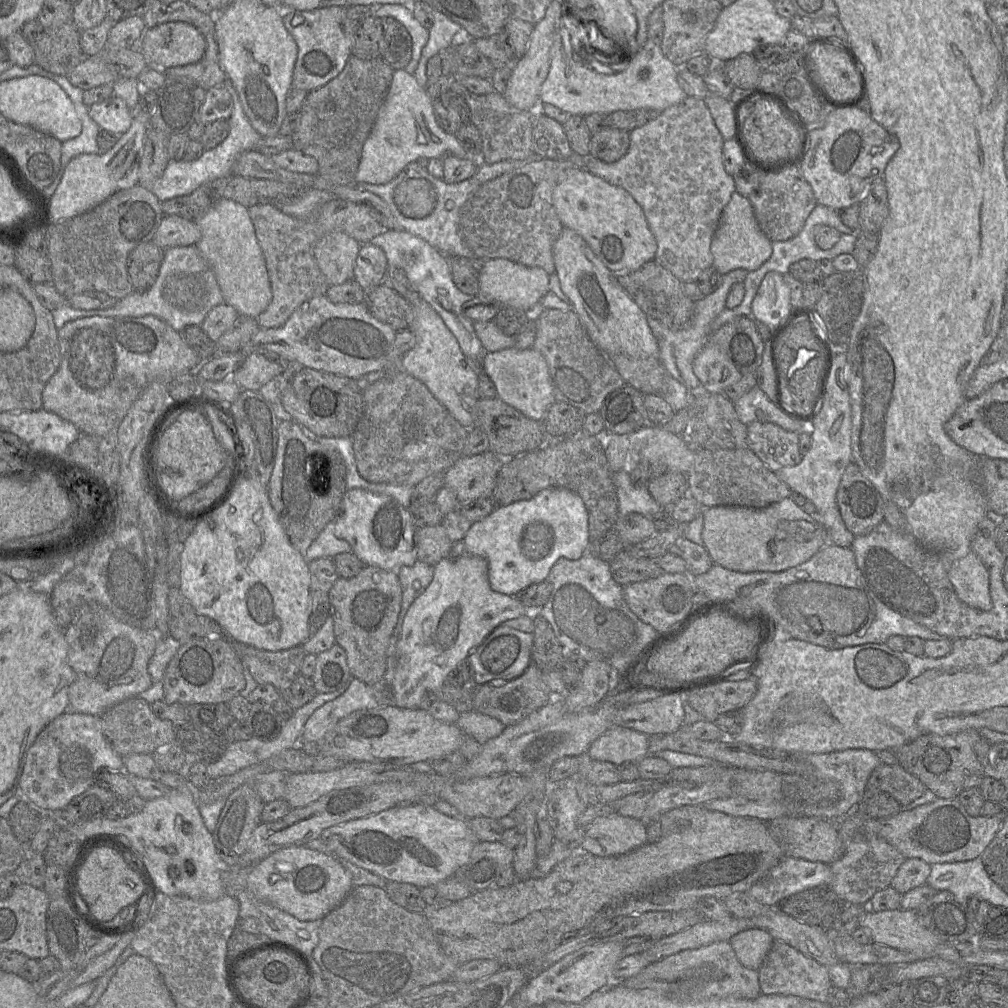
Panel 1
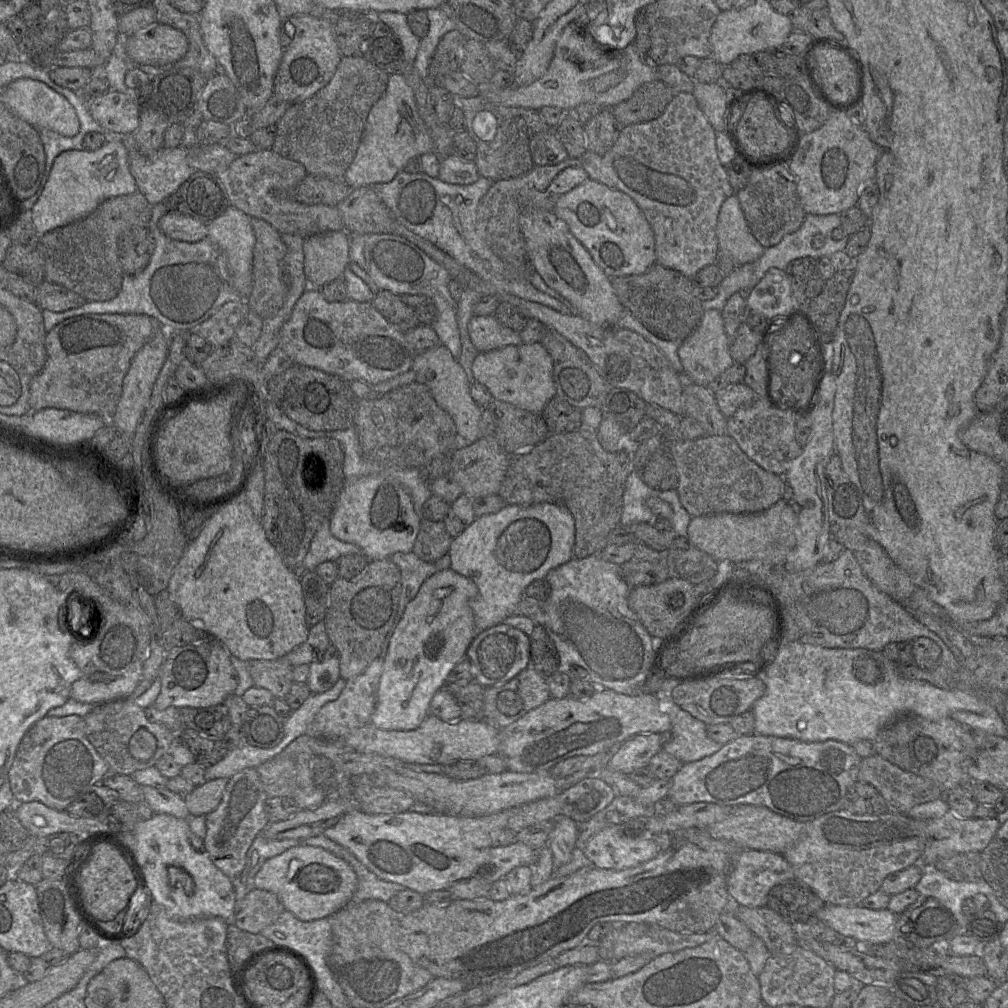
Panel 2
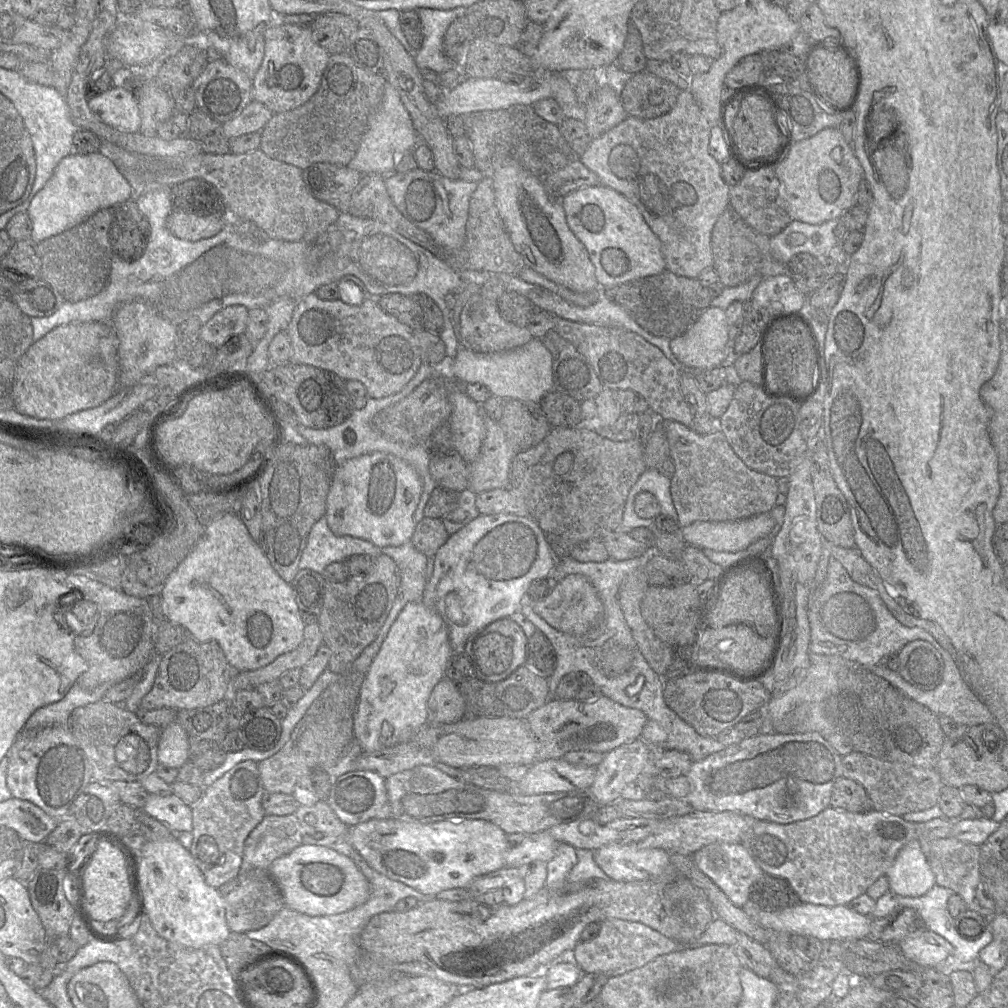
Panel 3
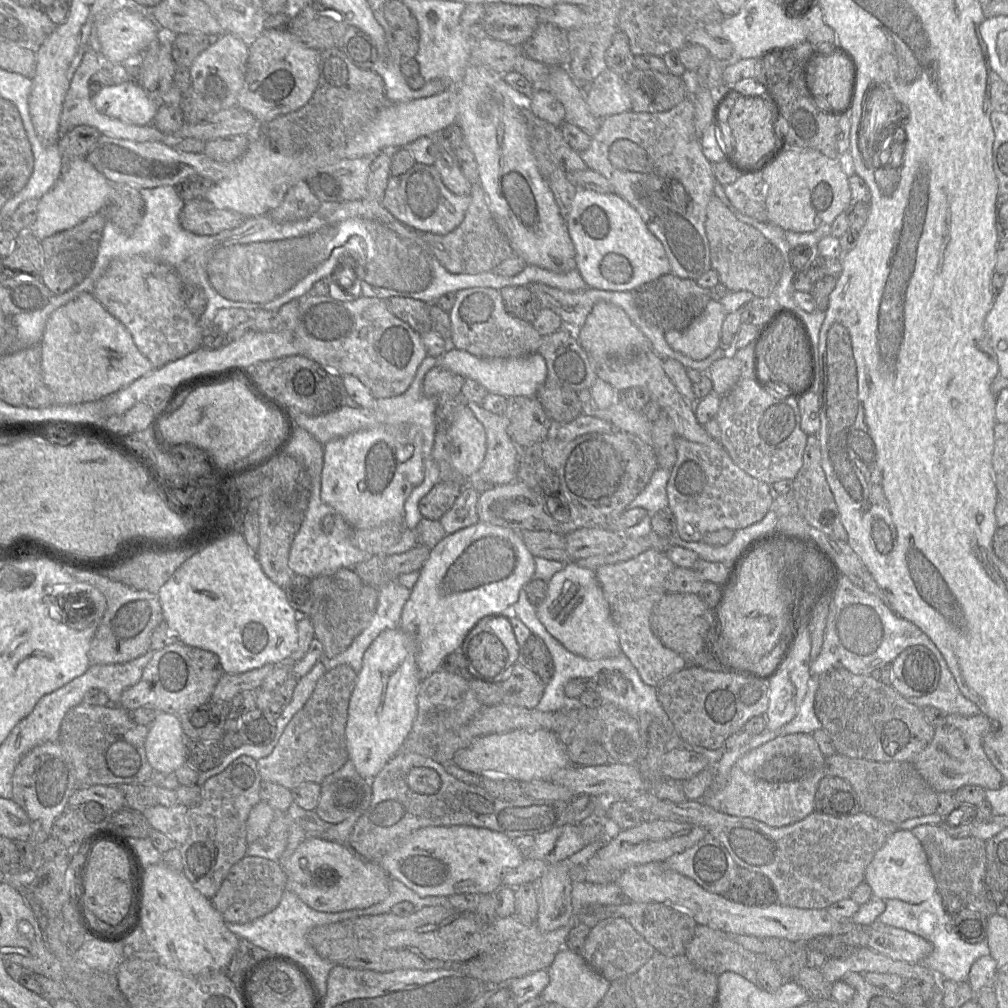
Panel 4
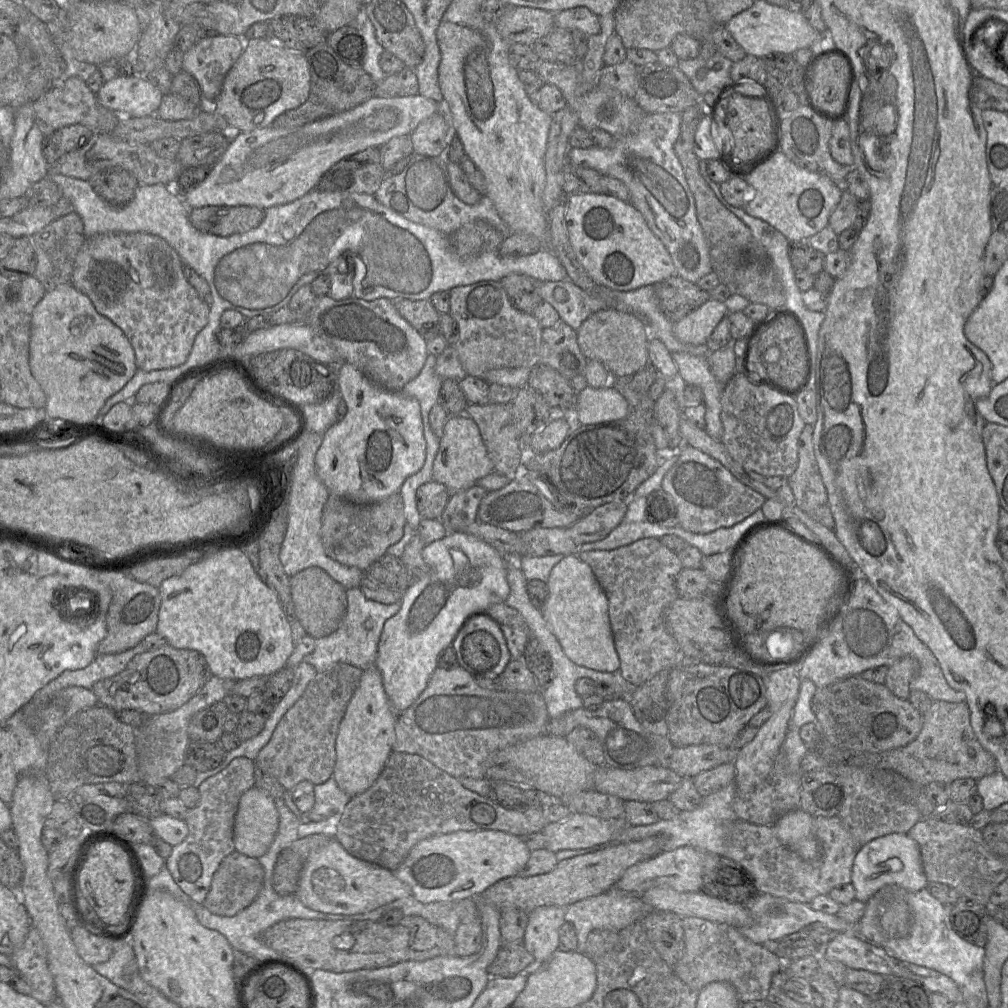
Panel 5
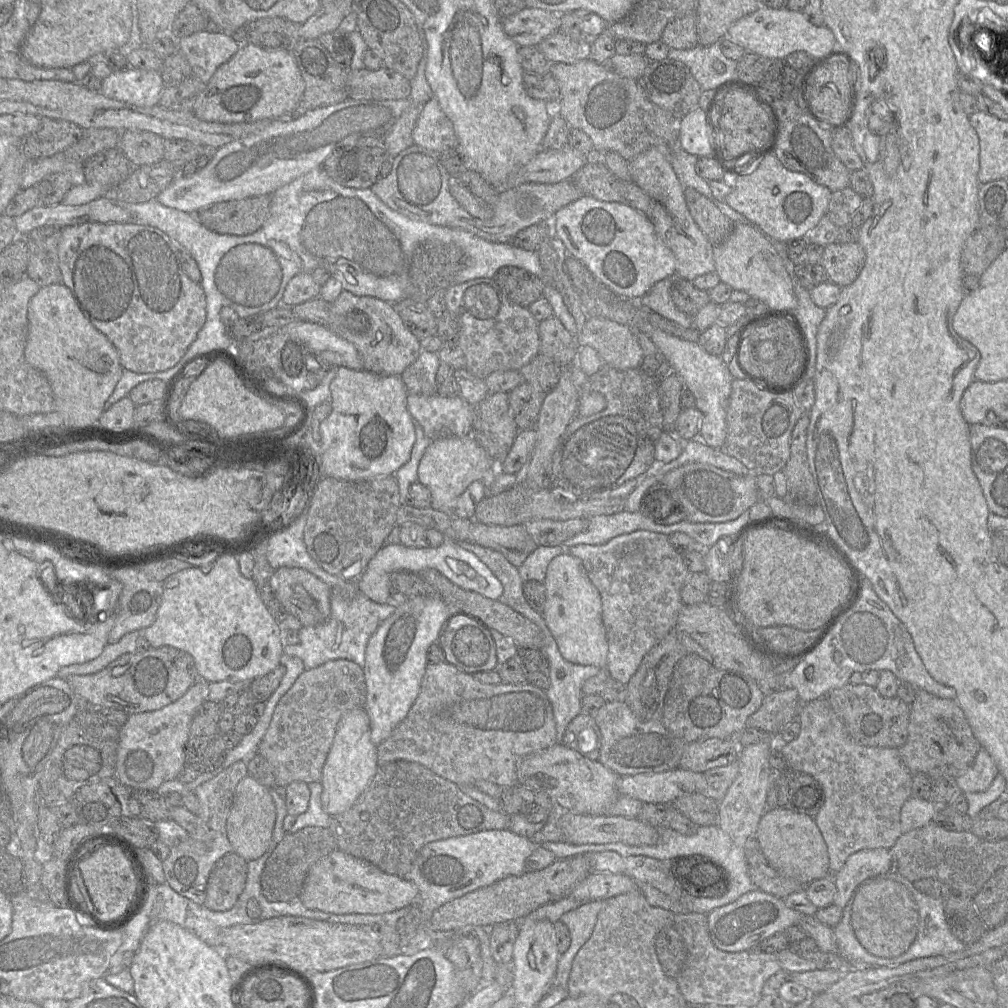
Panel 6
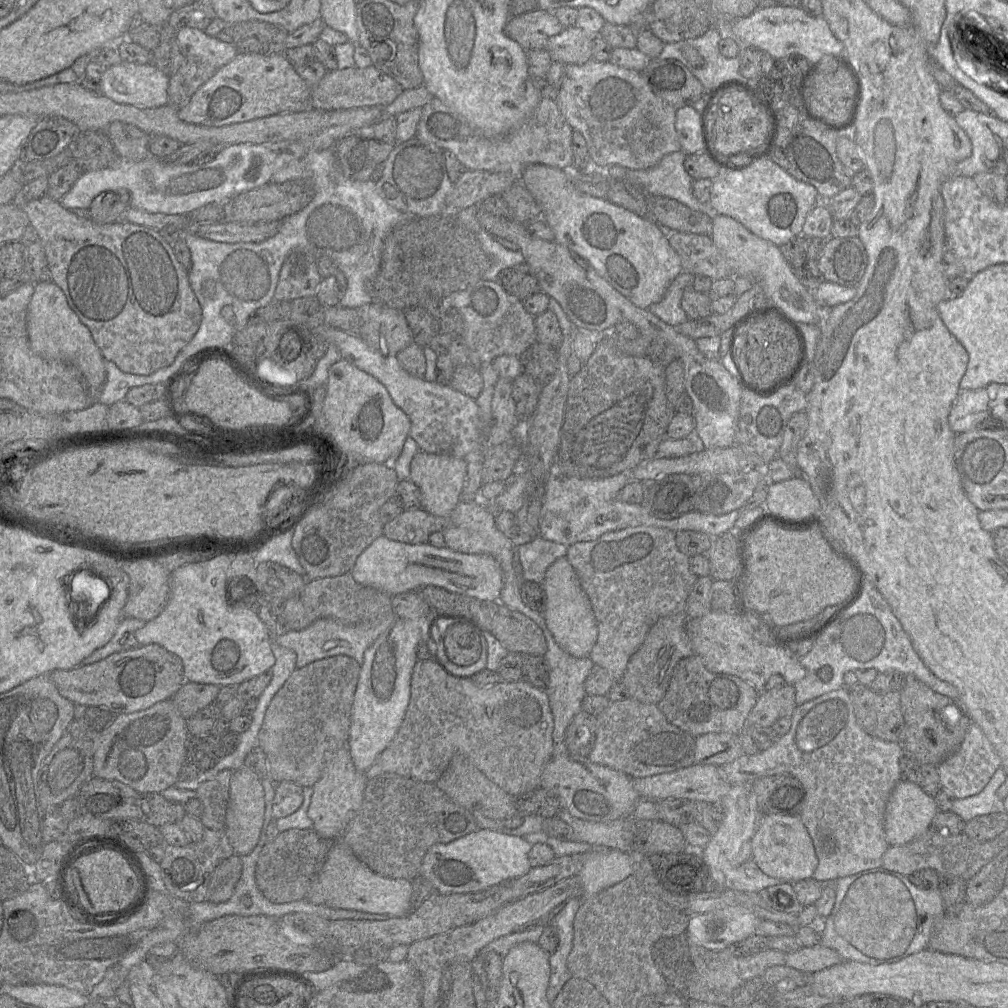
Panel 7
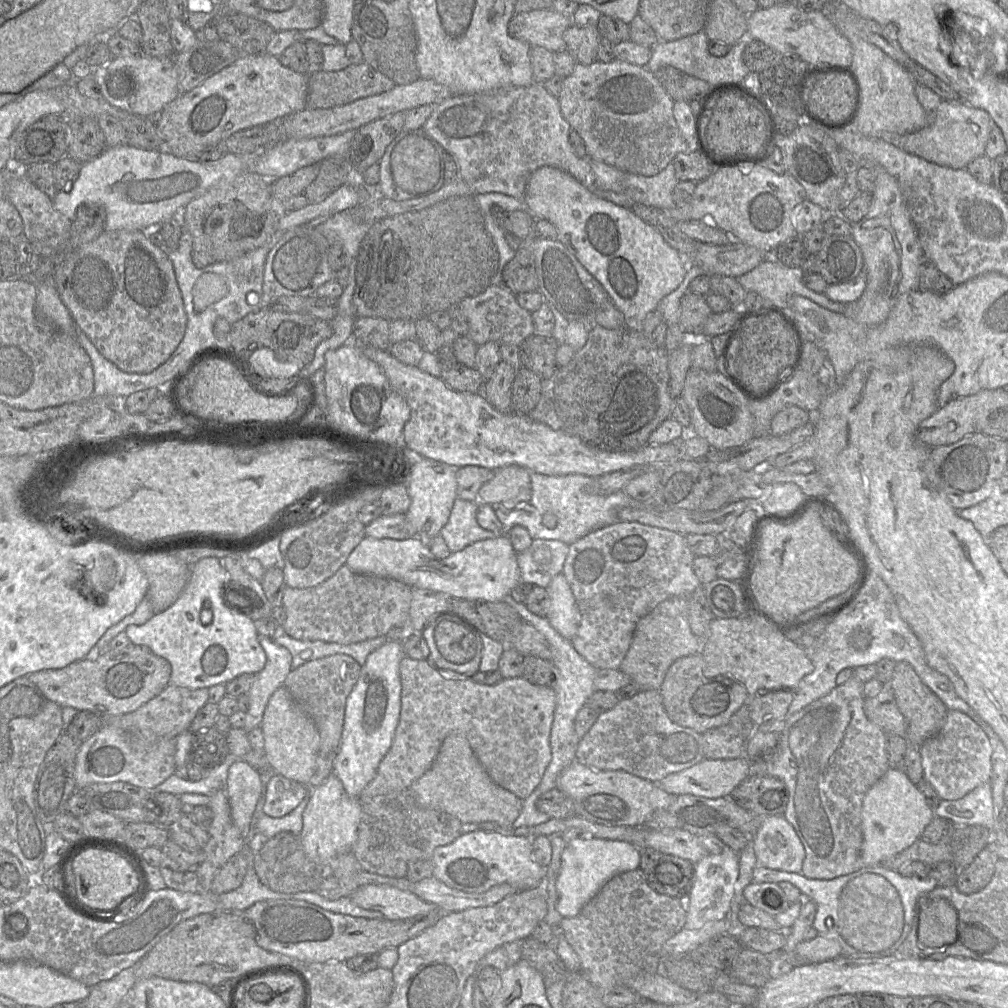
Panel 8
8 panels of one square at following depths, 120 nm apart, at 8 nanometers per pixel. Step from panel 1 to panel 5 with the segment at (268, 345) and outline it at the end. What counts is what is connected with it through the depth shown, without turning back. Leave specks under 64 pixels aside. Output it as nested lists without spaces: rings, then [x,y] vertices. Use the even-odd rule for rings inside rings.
[[[319,296],[306,315],[306,323],[338,353],[341,363],[351,364],[388,391],[401,391],[420,373],[428,356],[426,340],[398,313],[393,301],[386,298],[366,301]]]

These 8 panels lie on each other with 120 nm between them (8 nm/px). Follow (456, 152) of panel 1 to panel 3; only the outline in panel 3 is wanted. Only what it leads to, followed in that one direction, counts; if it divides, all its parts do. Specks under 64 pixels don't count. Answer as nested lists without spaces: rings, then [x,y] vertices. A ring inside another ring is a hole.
[[[386,83],[382,100],[374,113],[370,115],[370,122],[360,147],[347,166],[362,174],[378,173],[386,176],[395,171],[400,157],[405,152],[413,150],[419,142],[420,138],[399,93],[390,83]]]

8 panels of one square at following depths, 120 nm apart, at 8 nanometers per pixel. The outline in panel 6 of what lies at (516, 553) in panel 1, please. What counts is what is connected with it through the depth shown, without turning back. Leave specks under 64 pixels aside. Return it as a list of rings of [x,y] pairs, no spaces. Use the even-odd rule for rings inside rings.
[[[446,540],[439,547],[428,548],[406,547],[402,544],[384,545],[369,561],[357,586],[361,593],[371,601],[385,604],[392,593],[390,584],[392,573],[398,571],[419,573],[426,569],[437,570],[461,589],[476,592],[492,600],[501,600],[503,586],[487,565],[472,552],[449,540]],[[439,596],[407,598],[403,605],[396,608],[396,611],[379,625],[369,639],[363,667],[366,684],[363,707],[370,720],[370,737],[374,745],[378,746],[386,740],[407,716],[420,692],[421,681],[427,667],[427,650],[438,638],[443,636],[444,630],[459,611],[462,610],[449,610]]]

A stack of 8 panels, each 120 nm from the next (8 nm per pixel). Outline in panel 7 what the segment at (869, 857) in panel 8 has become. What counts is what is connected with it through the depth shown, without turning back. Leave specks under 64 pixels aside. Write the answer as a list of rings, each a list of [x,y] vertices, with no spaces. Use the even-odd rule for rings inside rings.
[[[901,779],[885,808],[884,833],[889,846],[906,844],[931,828],[938,812],[934,798],[910,781]]]

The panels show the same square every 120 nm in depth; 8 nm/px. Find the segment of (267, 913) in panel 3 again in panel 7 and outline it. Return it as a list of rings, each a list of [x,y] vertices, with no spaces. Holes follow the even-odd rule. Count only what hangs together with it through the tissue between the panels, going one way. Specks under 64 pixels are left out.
[[[233,854],[222,860],[210,875],[206,900],[213,903],[228,901],[234,893],[241,874],[241,856]]]

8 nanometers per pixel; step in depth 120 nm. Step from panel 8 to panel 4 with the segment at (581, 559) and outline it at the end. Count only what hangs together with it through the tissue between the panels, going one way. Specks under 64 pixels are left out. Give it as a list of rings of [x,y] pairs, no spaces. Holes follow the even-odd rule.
[[[649,548],[627,561],[600,566],[595,572],[610,606],[621,652],[637,669],[642,681],[656,689],[671,675],[686,667],[677,653],[661,643],[650,624],[654,607],[667,593],[666,581],[674,567],[665,554]]]

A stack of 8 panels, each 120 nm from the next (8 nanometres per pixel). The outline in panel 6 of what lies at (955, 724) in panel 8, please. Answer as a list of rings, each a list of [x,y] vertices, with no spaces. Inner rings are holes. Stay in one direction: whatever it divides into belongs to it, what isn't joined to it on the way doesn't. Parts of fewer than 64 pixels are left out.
[[[981,747],[973,763],[955,780],[962,793],[977,793],[985,791],[998,773],[992,757]]]

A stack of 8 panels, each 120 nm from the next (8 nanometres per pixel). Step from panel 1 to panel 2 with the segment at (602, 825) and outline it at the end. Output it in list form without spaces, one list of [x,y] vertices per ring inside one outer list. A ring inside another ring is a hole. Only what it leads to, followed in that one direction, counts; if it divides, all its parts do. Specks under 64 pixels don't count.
[[[607,824],[583,845],[583,853],[592,862],[592,866],[611,870],[638,866],[653,859],[659,852],[660,848],[652,836],[630,837],[625,833],[623,824]]]

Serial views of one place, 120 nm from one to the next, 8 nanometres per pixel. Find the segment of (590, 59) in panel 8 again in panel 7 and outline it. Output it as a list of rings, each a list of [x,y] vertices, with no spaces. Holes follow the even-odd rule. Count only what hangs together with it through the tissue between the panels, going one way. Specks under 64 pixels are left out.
[[[575,25],[550,37],[545,49],[554,61],[584,64],[592,59],[592,40],[593,35]]]

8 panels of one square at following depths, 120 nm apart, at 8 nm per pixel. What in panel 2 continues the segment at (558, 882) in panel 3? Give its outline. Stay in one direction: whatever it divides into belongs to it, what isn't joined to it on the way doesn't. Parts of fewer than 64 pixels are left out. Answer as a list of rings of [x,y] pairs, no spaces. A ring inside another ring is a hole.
[[[558,815],[547,821],[553,821],[554,824],[549,836],[548,846],[552,852],[555,871],[556,868],[571,860],[572,851],[576,845],[578,823],[564,815]]]

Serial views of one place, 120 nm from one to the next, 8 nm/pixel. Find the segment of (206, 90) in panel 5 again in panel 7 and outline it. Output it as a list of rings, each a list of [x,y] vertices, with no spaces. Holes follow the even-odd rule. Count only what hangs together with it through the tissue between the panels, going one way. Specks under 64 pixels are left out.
[[[182,28],[177,31],[177,40],[185,57],[201,57],[215,67],[221,68],[233,60],[238,50],[233,43],[219,40],[196,28]]]

